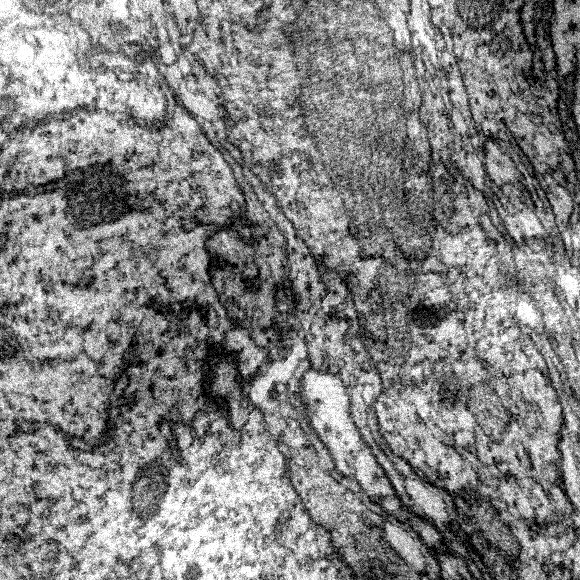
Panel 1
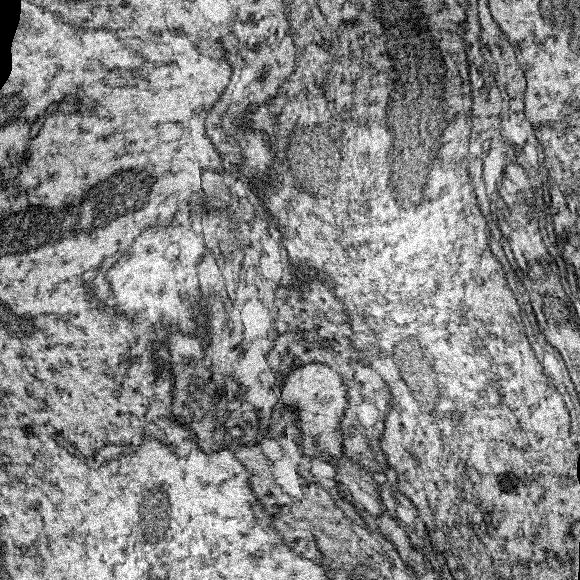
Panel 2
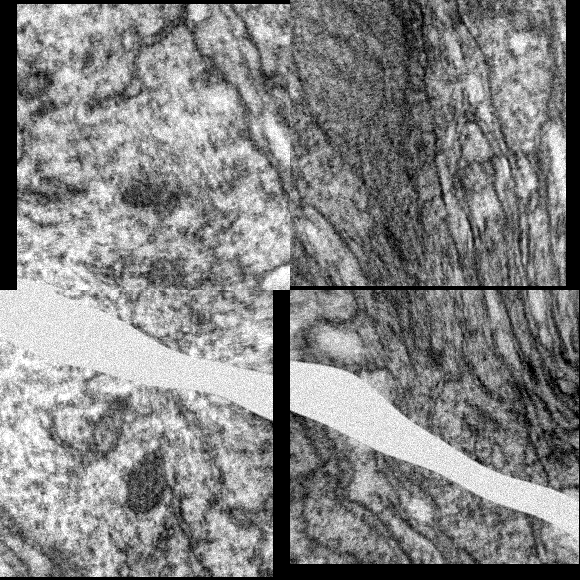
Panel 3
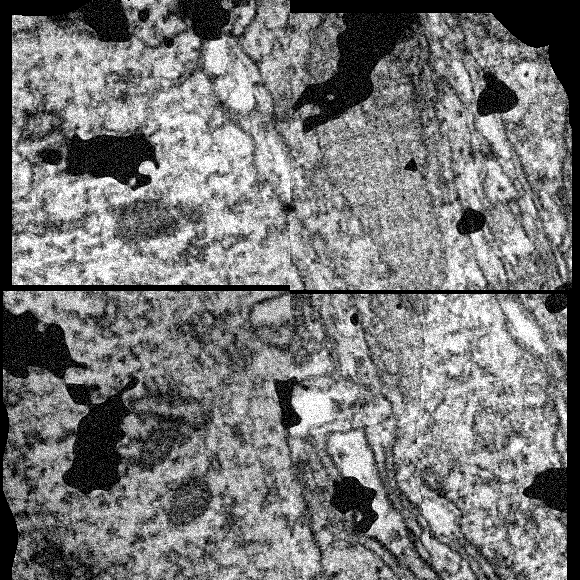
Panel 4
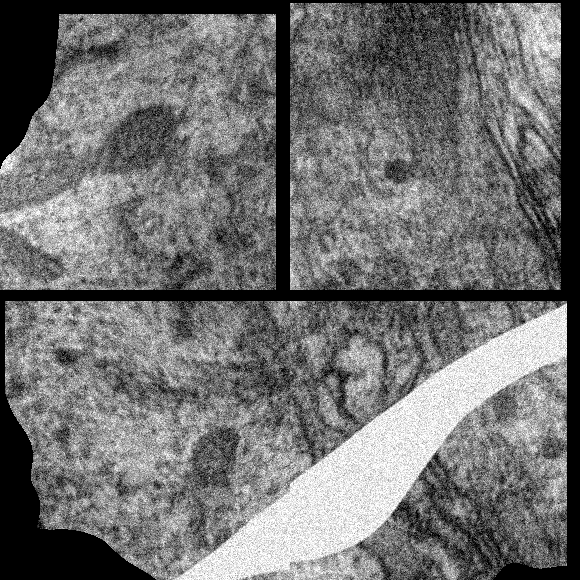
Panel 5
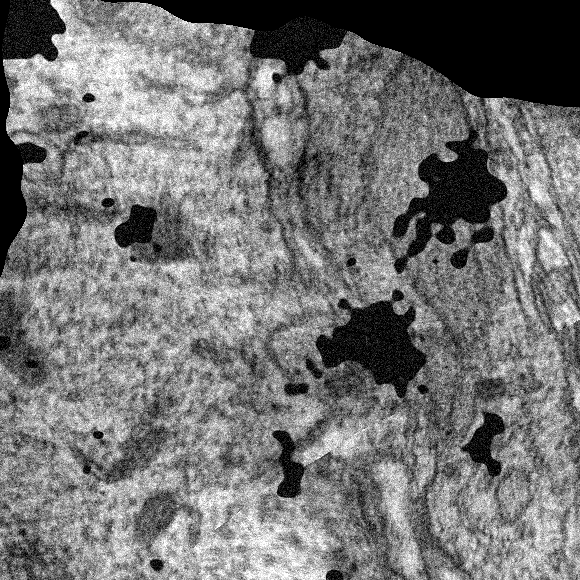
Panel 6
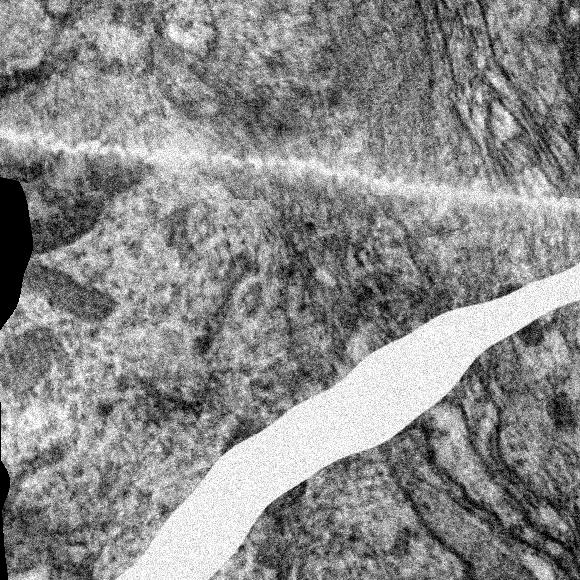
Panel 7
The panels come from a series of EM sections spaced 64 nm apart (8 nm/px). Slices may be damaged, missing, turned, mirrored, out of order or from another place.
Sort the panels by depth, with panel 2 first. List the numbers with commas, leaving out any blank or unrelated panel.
2, 5, 7, 1, 6, 4, 3

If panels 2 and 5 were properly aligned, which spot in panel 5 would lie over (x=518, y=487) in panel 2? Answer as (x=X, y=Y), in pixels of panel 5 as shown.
(x=561, y=451)

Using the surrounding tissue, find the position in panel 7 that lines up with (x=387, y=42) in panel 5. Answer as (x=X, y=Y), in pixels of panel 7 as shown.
(x=355, y=47)

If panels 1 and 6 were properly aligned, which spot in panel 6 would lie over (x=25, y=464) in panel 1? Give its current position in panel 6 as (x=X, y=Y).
(x=40, y=483)

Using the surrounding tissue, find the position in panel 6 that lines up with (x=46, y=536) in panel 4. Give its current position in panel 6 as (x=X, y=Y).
(x=24, y=529)

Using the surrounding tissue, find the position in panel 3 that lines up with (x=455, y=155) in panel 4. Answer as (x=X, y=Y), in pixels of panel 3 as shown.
(x=439, y=120)

